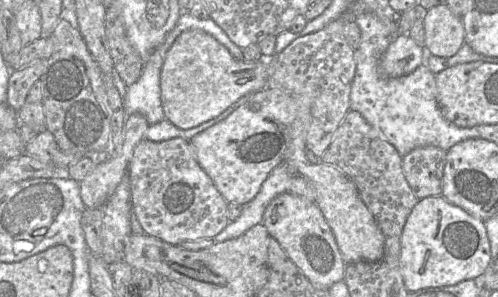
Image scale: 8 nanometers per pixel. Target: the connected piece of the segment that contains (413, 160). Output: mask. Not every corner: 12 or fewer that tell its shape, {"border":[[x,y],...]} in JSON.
{"border":[[422,146],[403,156],[416,197],[442,195],[447,151]]}

